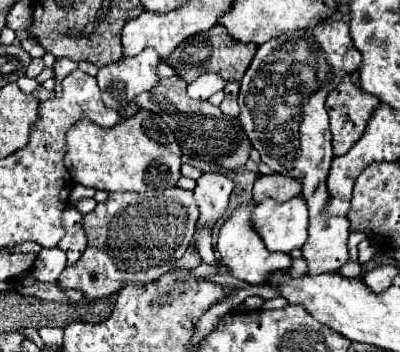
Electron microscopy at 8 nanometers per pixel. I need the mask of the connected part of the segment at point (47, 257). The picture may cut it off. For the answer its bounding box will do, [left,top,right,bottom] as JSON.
[35,249,67,281]

